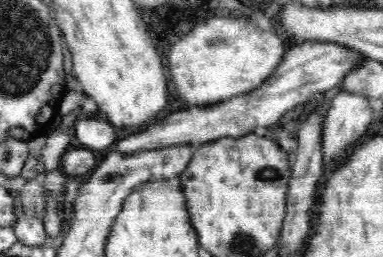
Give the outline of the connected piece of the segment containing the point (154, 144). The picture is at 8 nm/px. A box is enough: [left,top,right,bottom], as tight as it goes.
[115,44,363,156]

